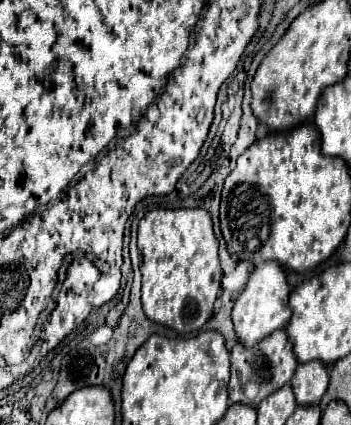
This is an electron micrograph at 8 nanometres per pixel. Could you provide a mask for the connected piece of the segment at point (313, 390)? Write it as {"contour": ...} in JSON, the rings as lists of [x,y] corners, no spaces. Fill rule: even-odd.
{"contour":[[[323,362],[299,364],[291,378],[291,386],[295,392],[297,404],[301,406],[319,404],[329,386],[329,370]]]}

